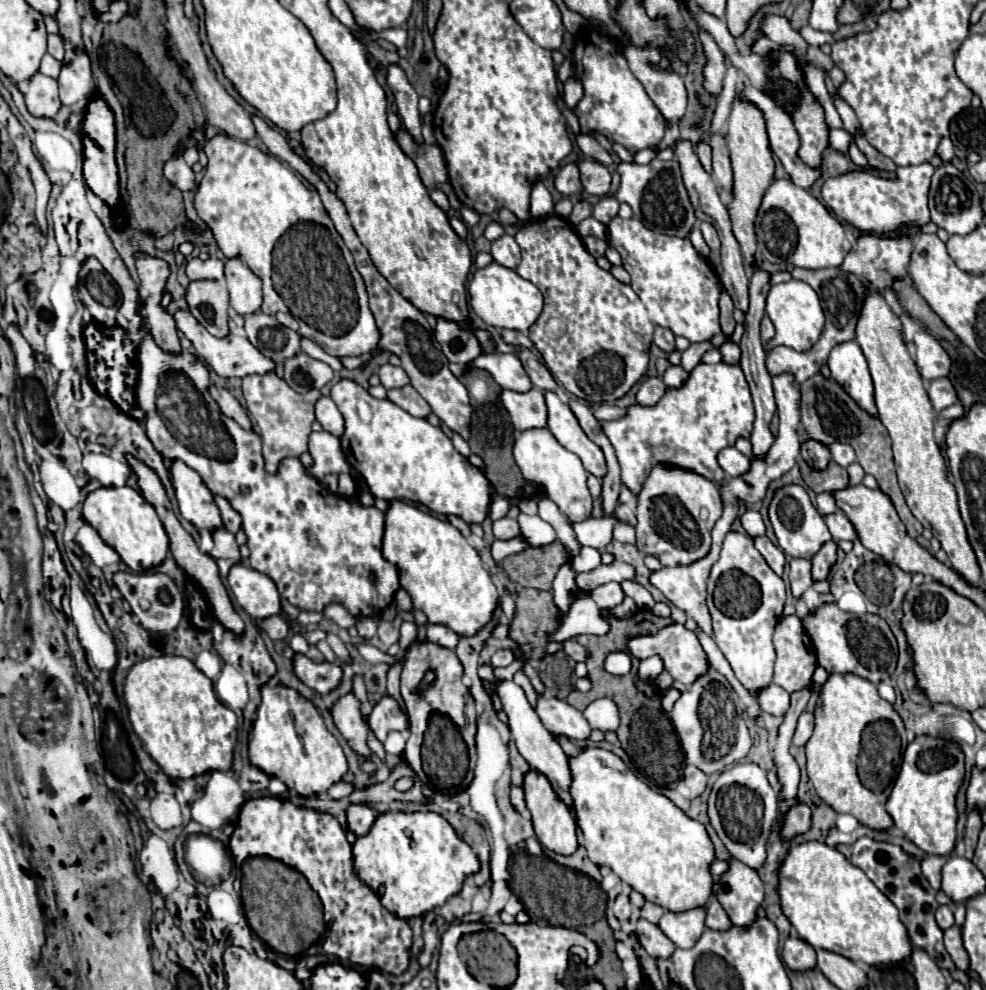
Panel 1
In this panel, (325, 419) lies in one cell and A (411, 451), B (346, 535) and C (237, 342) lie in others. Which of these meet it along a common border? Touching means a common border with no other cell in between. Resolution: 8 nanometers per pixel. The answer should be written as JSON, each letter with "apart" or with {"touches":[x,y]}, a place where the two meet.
{"A":{"touches":[340,412]},"B":"apart","C":"apart"}

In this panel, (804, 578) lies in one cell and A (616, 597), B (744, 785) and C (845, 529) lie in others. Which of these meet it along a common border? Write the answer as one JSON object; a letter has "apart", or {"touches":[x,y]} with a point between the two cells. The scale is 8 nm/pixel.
{"A":"apart","B":"apart","C":"apart"}

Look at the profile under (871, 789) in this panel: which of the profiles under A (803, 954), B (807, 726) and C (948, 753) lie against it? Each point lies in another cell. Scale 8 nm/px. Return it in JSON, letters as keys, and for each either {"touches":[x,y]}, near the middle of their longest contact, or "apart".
{"A":"apart","B":{"touches":[812,731]},"C":{"touches":[892,786]}}

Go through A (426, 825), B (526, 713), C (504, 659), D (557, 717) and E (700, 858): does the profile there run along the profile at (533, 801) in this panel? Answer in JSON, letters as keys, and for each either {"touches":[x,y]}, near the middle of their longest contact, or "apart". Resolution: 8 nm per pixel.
{"A":"apart","B":{"touches":[550,784]},"C":"apart","D":"apart","E":{"touches":[576,824]}}

